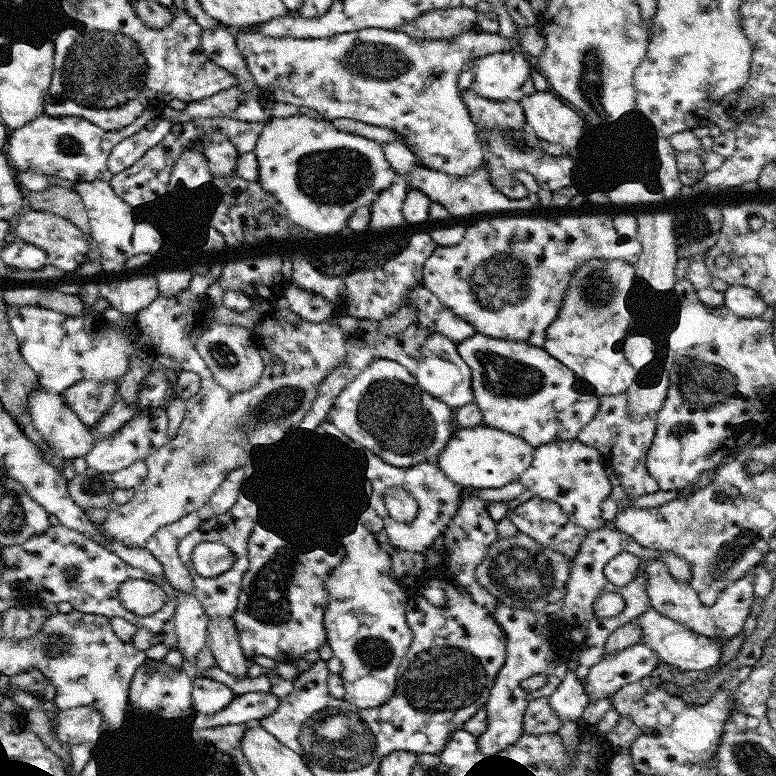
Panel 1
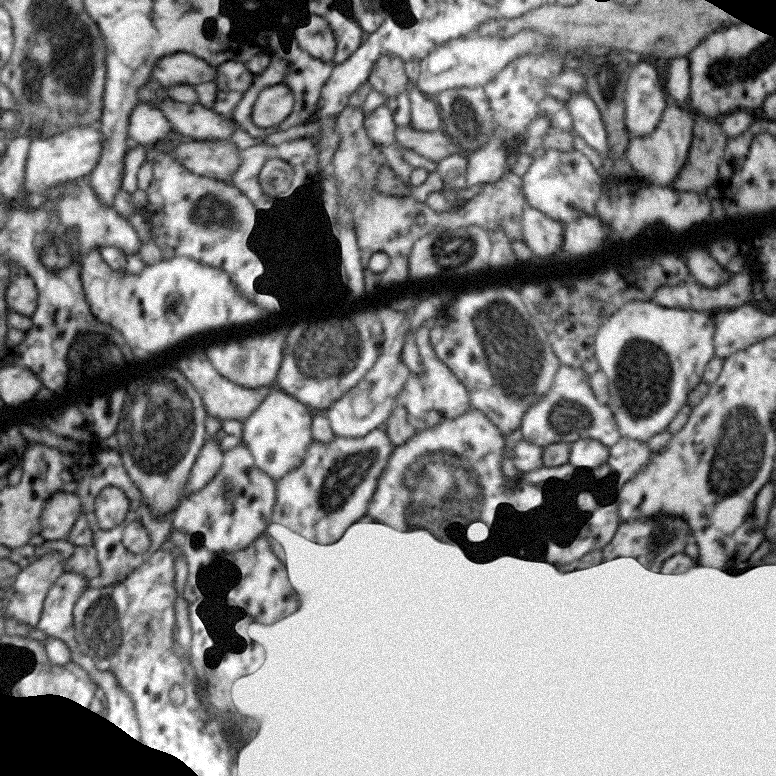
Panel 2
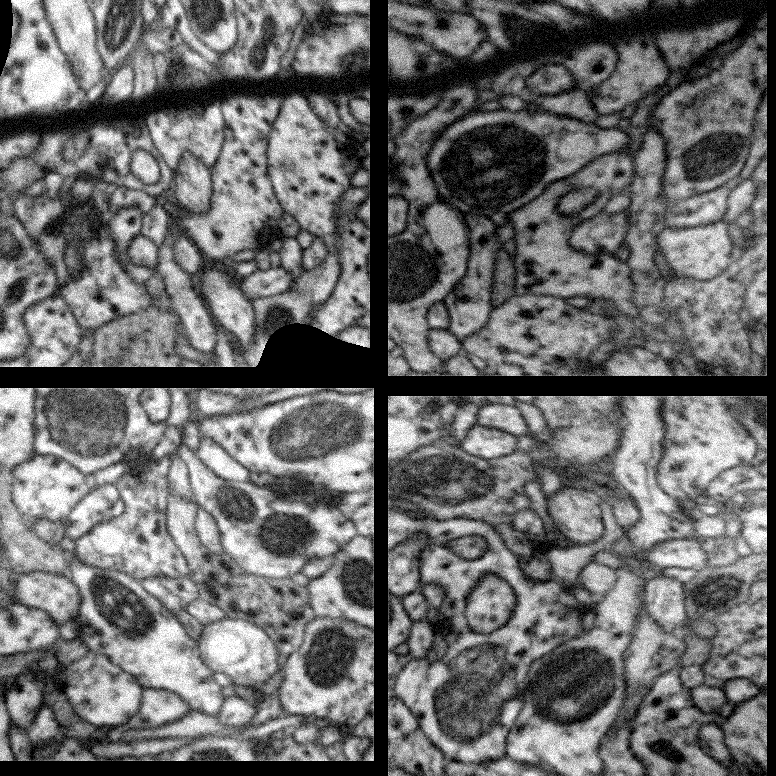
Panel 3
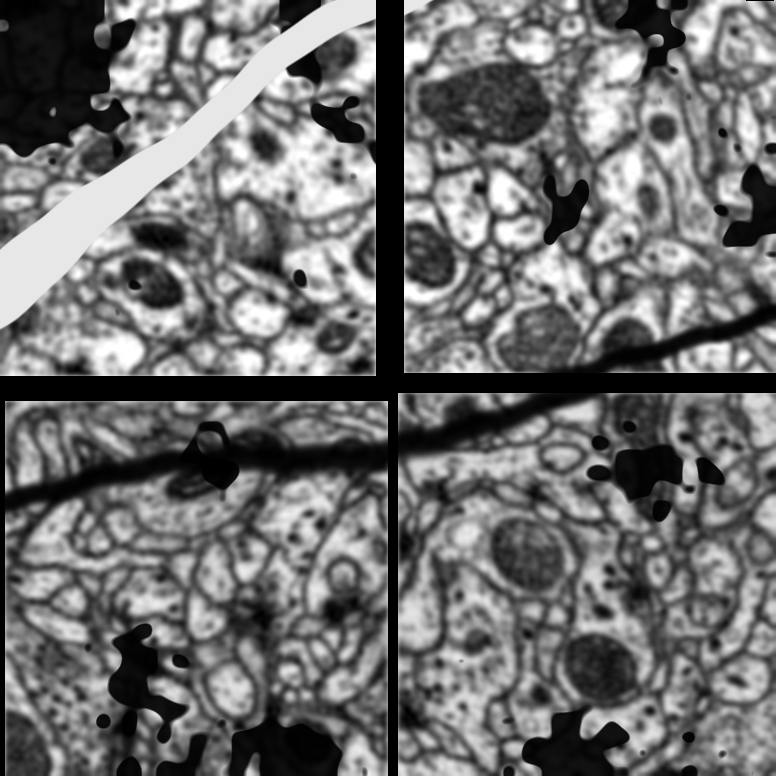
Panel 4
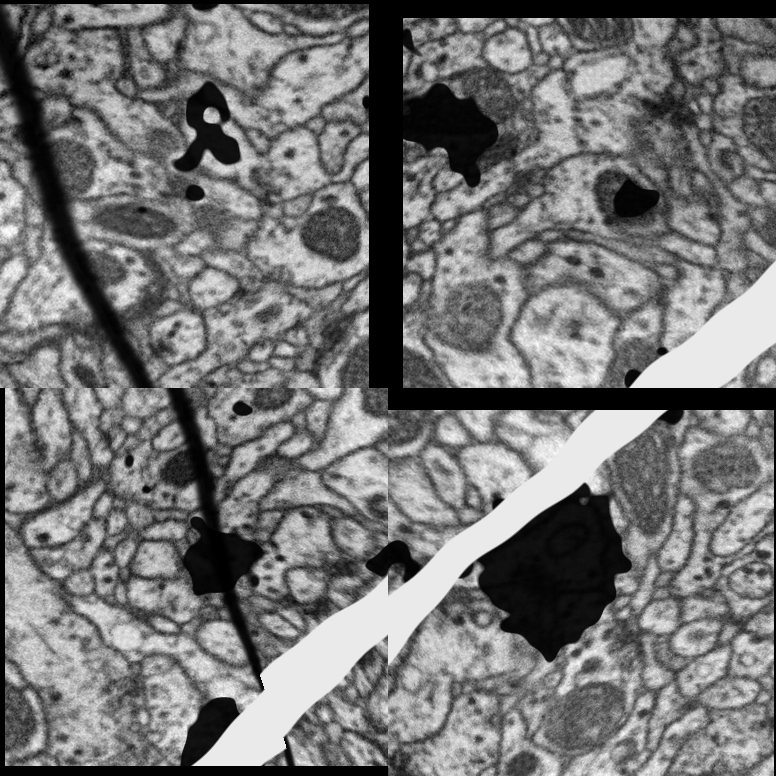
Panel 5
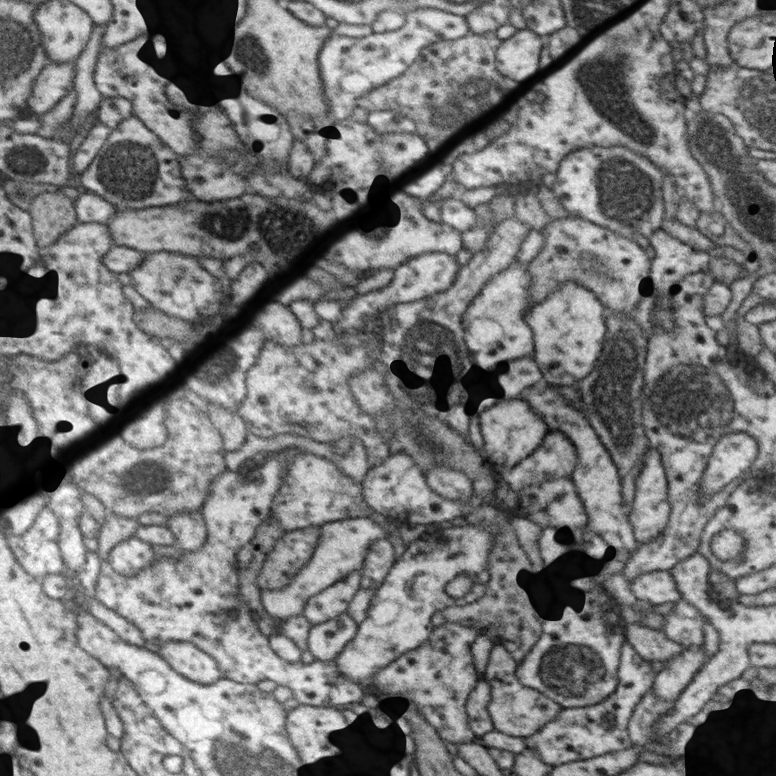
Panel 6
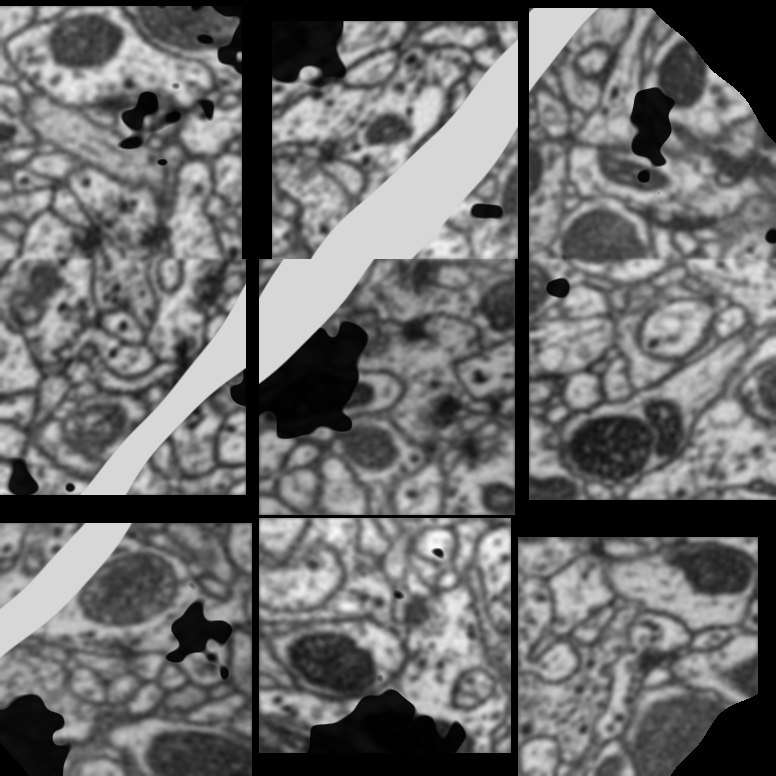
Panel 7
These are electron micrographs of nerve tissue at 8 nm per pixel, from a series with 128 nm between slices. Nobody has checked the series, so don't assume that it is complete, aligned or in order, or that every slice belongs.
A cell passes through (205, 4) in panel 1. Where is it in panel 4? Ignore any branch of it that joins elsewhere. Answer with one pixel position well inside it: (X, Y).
(236, 0)

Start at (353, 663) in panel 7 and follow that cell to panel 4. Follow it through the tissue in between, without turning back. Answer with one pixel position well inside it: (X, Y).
(630, 193)

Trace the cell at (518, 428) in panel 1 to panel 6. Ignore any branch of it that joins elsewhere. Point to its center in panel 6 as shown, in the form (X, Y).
(597, 480)

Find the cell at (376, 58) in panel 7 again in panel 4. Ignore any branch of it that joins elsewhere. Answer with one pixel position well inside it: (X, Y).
(232, 692)

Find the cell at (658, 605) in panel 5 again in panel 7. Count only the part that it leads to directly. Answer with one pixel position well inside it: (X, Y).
(19, 407)

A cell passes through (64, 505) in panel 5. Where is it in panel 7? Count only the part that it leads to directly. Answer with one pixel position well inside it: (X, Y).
(595, 59)

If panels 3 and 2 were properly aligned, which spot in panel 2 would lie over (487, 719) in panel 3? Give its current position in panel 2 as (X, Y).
(406, 505)

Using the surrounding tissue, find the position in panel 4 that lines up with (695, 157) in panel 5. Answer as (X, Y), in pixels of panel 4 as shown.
(717, 152)

